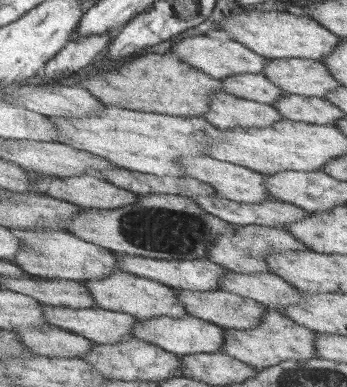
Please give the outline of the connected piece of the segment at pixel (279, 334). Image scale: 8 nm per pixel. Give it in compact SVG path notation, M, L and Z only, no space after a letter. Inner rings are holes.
M271 309L264 316L261 325L253 329L227 328L222 352L231 357L239 358L259 370L279 365L289 359L310 360L316 357L314 346L315 332L310 327L293 321L288 315L277 309Z

